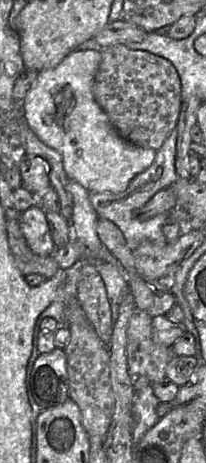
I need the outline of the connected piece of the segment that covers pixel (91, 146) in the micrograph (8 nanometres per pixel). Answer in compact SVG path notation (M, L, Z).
M72 51L58 65L40 71L24 101L31 130L62 157L69 179L89 192L120 193L154 161L156 151L124 139L95 100L93 85L101 63L99 51Z

